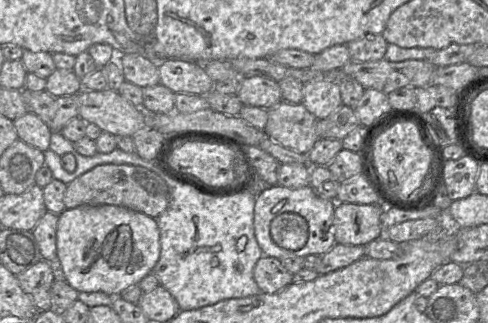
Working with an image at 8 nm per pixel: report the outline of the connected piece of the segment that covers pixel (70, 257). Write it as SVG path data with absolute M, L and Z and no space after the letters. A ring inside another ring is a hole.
M113 205L79 206L58 216L57 258L66 282L80 292L102 292L118 297L150 274L160 257L160 230L157 220L141 212Z

